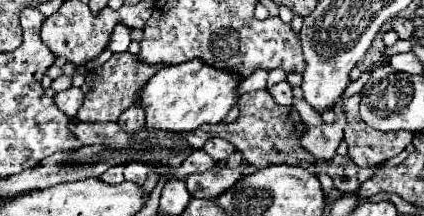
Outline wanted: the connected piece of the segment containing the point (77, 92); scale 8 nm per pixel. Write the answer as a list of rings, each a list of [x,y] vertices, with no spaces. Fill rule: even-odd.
[[[69,87],[69,89],[61,91],[61,93],[57,93],[53,99],[55,99],[55,105],[57,105],[63,113],[67,113],[67,117],[73,119],[75,113],[79,111],[81,103],[83,103],[83,93],[81,93],[81,89],[77,89],[77,87]]]

